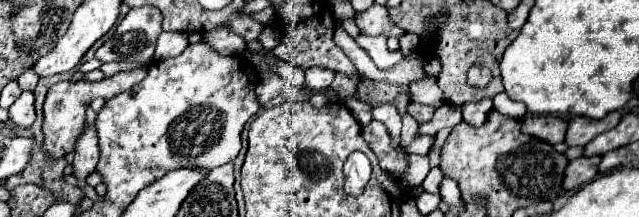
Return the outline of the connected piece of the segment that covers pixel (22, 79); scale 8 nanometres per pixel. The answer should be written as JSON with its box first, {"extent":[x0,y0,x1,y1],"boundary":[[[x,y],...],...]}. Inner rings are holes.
{"extent":[18,68,38,90],"boundary":[[[34,68],[26,70],[24,74],[18,76],[18,84],[22,90],[34,90],[38,84],[38,74],[34,74]]]}

